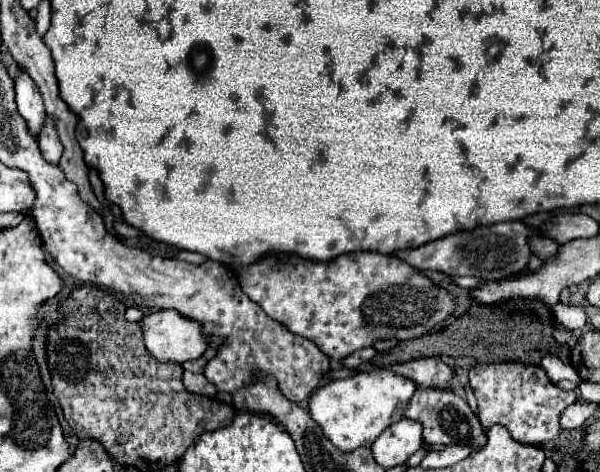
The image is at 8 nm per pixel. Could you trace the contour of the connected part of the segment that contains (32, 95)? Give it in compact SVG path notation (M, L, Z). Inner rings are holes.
M20 72L16 76L16 104L18 104L20 116L28 124L30 134L38 140L40 138L40 130L44 128L46 112L44 112L44 104L42 104L40 92L38 92L36 84L28 78L26 72Z

